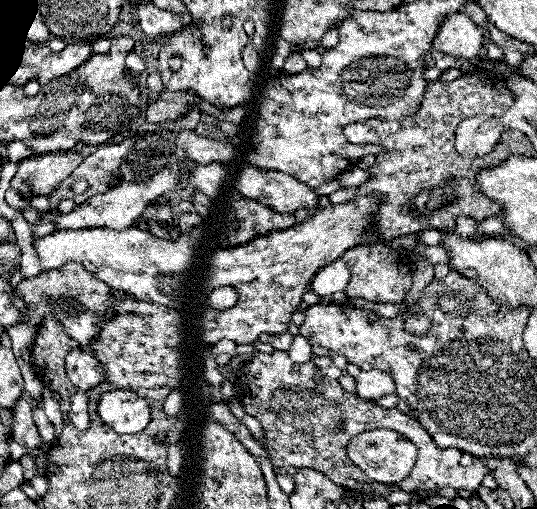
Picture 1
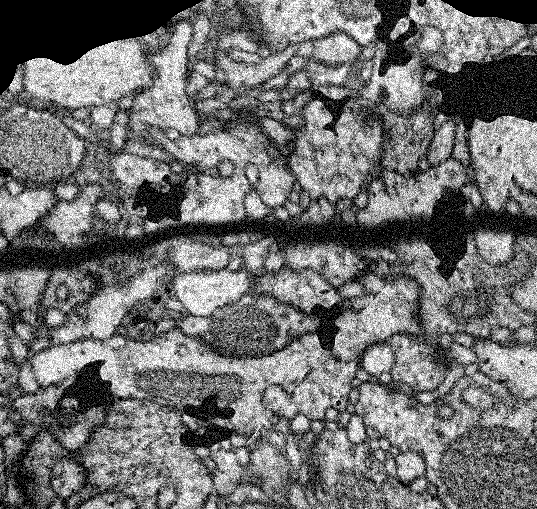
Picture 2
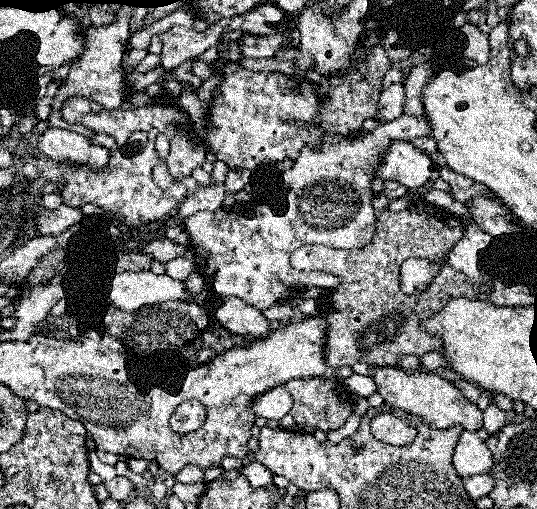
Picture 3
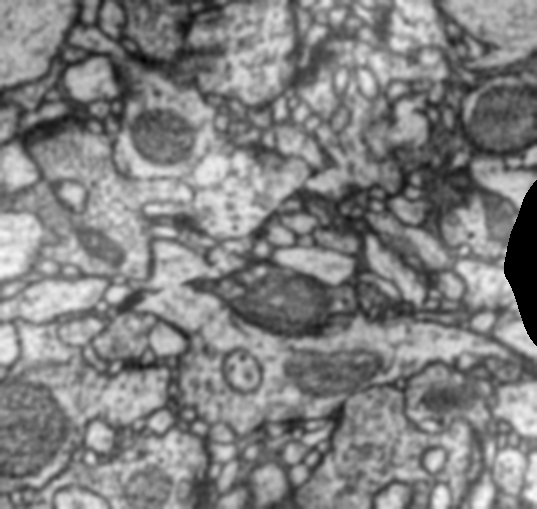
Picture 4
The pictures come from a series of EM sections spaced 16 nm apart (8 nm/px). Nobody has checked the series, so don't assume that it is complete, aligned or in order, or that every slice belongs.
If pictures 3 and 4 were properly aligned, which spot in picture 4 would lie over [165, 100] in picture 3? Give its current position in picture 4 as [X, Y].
[342, 31]

